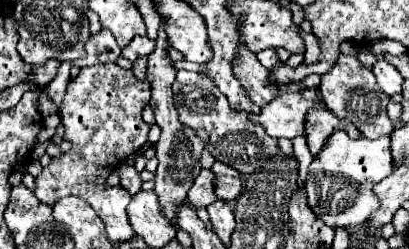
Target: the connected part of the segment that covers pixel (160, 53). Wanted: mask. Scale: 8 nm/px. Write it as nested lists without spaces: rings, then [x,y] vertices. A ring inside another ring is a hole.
[[[162,25],[160,33],[158,33],[158,39],[156,39],[156,49],[148,57],[148,79],[150,79],[150,85],[152,85],[150,105],[154,107],[156,123],[162,129],[160,141],[156,143],[156,157],[158,157],[160,163],[158,163],[158,169],[156,169],[154,191],[160,197],[162,211],[168,215],[170,221],[176,221],[176,207],[178,207],[180,201],[186,199],[186,193],[192,187],[192,181],[198,177],[198,173],[202,169],[200,167],[200,157],[202,157],[202,151],[204,151],[204,143],[196,135],[194,129],[186,129],[182,125],[182,121],[178,119],[178,111],[174,107],[174,97],[172,97],[172,83],[174,83],[174,77],[176,77],[176,69],[166,55],[166,47],[168,47],[168,41],[166,41],[166,33],[164,33],[164,25]]]

